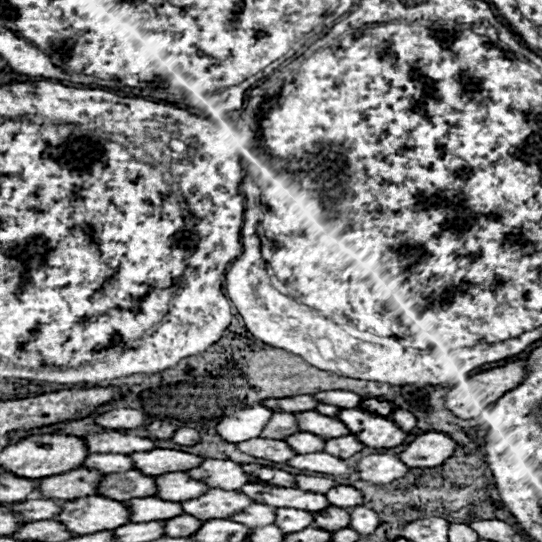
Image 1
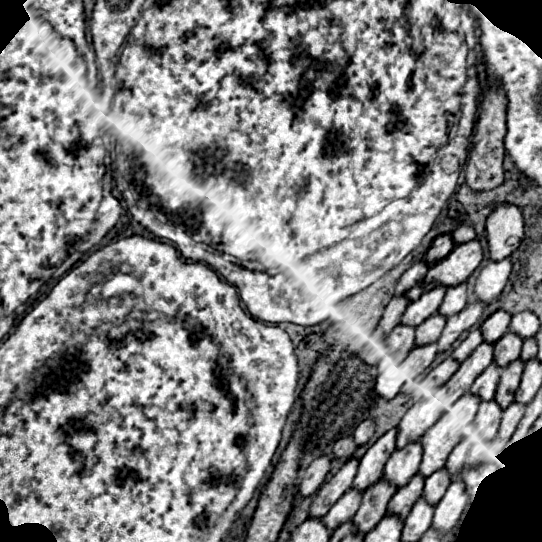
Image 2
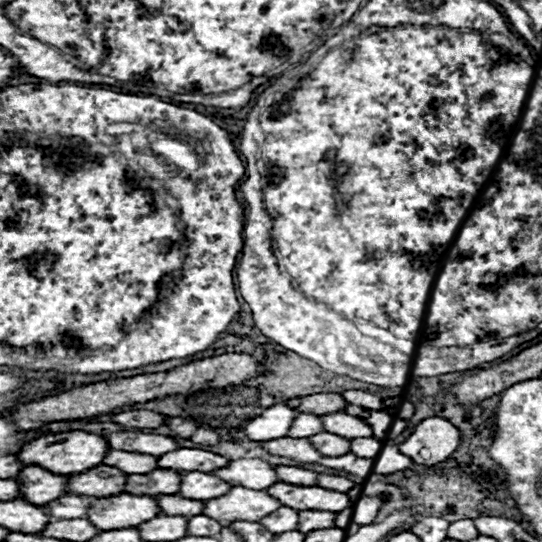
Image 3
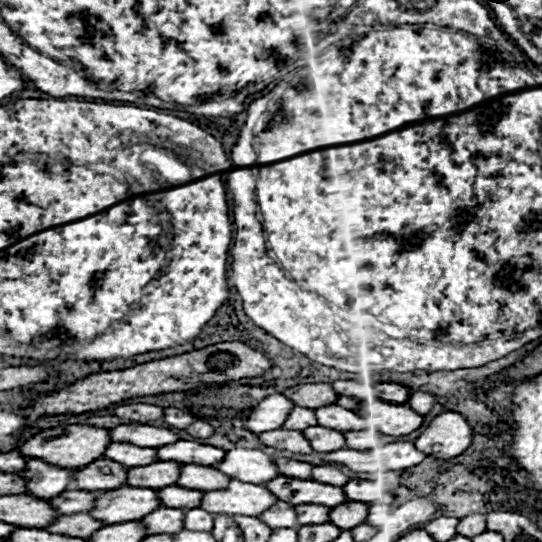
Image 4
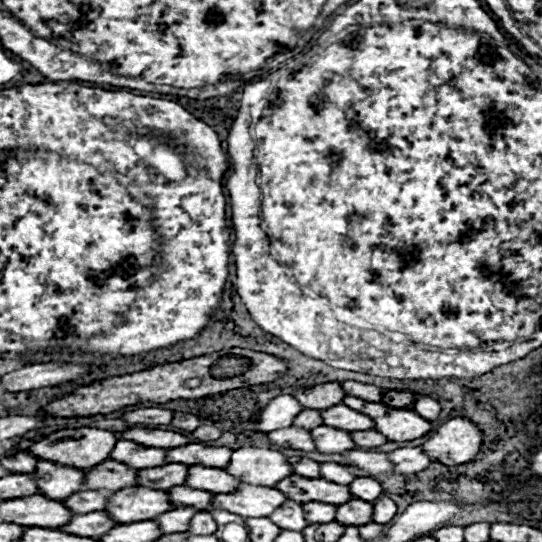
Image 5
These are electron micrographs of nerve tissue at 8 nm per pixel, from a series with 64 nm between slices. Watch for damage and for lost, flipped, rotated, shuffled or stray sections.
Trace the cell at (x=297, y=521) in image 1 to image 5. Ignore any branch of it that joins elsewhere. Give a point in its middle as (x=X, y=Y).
(x=315, y=513)

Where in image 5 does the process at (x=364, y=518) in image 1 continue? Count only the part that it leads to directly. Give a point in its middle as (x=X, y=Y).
(x=385, y=510)

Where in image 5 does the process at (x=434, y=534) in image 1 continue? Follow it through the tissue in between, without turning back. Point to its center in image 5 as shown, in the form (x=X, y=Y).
(x=448, y=537)

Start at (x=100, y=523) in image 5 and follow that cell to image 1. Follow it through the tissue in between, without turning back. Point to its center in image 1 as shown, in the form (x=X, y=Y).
(x=49, y=531)

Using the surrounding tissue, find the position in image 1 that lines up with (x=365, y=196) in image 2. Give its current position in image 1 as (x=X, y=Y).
(x=388, y=314)

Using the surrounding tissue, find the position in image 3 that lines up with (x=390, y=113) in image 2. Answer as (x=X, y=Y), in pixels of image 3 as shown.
(x=455, y=281)

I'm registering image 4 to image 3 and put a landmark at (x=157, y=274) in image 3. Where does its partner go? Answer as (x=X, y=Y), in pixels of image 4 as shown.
(x=150, y=267)

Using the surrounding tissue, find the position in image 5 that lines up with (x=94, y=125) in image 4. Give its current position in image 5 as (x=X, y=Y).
(x=90, y=110)

